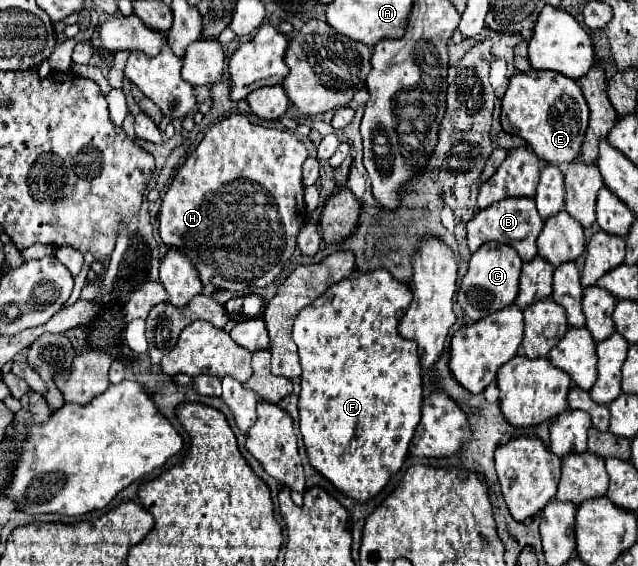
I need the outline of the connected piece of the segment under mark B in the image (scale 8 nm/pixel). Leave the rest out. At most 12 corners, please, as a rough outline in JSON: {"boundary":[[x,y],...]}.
{"boundary":[[501,199],[467,223],[467,245],[537,255],[543,229],[533,199]]}

